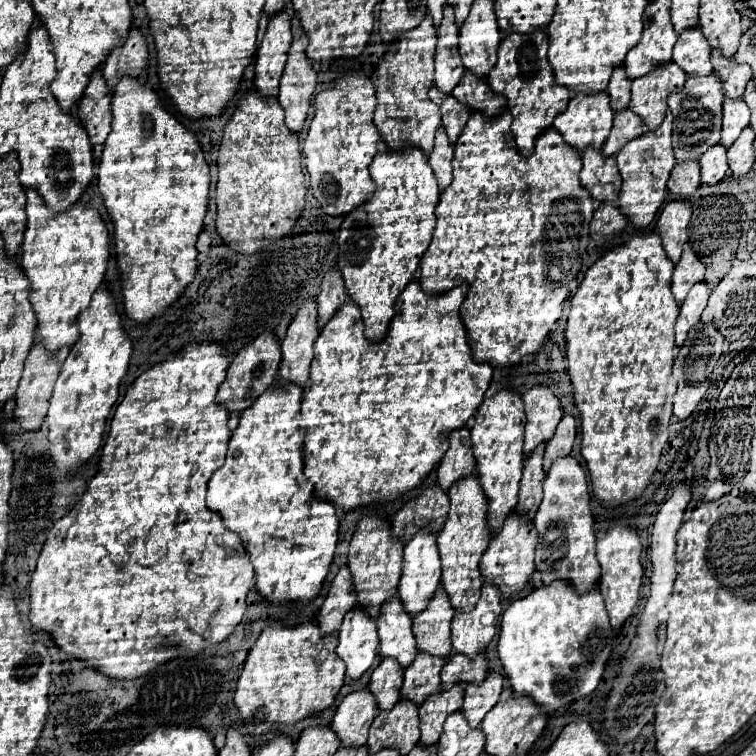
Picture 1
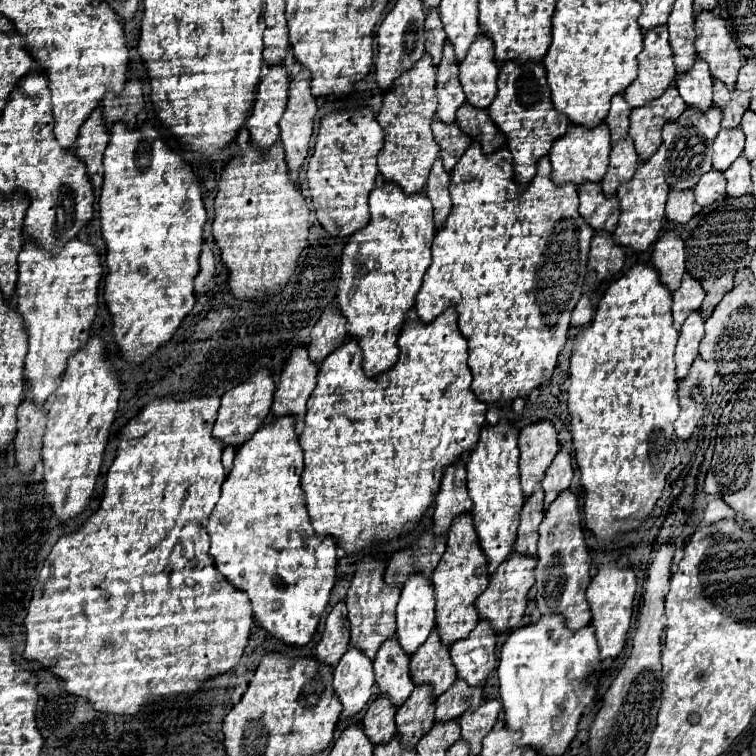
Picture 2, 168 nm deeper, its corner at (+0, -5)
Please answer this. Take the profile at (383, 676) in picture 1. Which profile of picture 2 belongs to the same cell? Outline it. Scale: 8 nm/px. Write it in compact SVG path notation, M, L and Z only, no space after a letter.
M379 696L371 702L365 718L363 732L371 740L371 744L387 744L395 736L395 706L389 698Z

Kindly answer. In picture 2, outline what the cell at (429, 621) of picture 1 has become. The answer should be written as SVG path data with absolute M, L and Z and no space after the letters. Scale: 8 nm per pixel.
M437 628L431 632L427 642L417 650L417 654L411 656L409 672L415 686L427 684L433 688L433 698L447 692L457 680L449 648L441 644Z

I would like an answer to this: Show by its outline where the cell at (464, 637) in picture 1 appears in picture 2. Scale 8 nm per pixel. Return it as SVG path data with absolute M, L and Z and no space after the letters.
M479 620L477 628L471 632L469 638L459 640L449 648L457 678L465 680L469 686L483 688L489 672L497 666L495 644L497 638L489 622Z

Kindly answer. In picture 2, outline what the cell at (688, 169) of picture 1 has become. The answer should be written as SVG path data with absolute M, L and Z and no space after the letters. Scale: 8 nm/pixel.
M683 190L683 192L669 192L669 200L667 200L667 210L665 210L665 218L673 224L687 224L697 208L695 208L695 198L693 198L693 190Z

